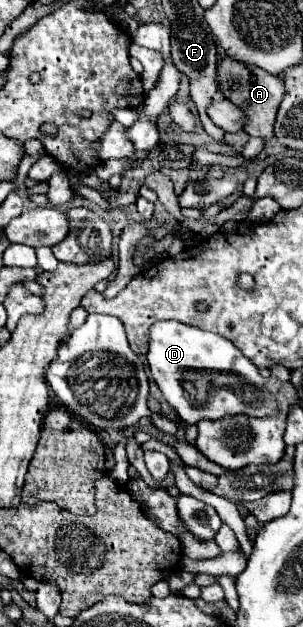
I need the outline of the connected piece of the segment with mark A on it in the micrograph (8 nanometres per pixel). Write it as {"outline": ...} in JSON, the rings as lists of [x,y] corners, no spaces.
{"outline":[[[226,54],[218,62],[216,82],[218,82],[218,92],[222,92],[226,100],[236,102],[236,106],[246,114],[244,132],[248,136],[260,136],[260,138],[270,140],[274,136],[274,132],[272,132],[274,118],[276,118],[278,106],[280,106],[280,102],[284,98],[284,80],[280,76],[276,76],[276,74],[262,72],[262,68],[258,68],[258,66],[240,64],[236,58],[230,58]]]}

